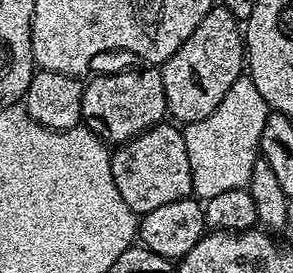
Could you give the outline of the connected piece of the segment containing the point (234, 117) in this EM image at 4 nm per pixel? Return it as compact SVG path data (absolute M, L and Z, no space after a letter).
M242 75L231 83L227 95L223 95L223 103L219 103L207 119L190 121L184 126L193 191L202 202L210 201L222 191L235 191L248 186L251 171L259 160L263 123L267 123L270 112L263 95L259 95L259 87L255 87L248 75Z

